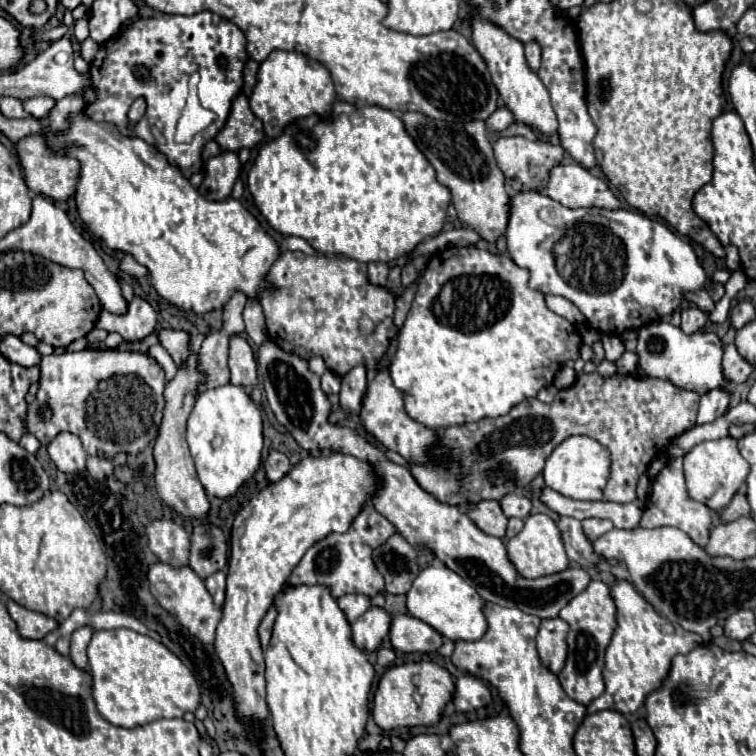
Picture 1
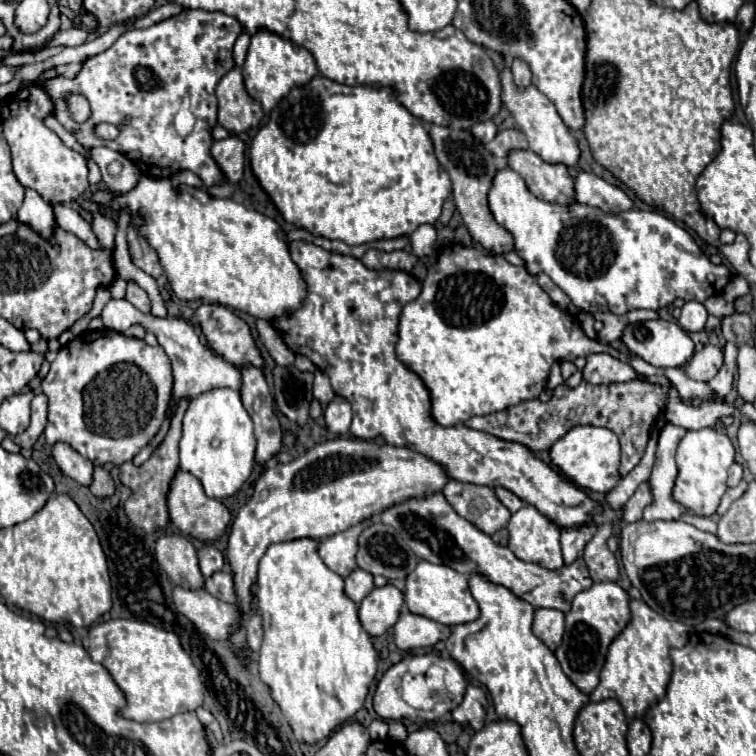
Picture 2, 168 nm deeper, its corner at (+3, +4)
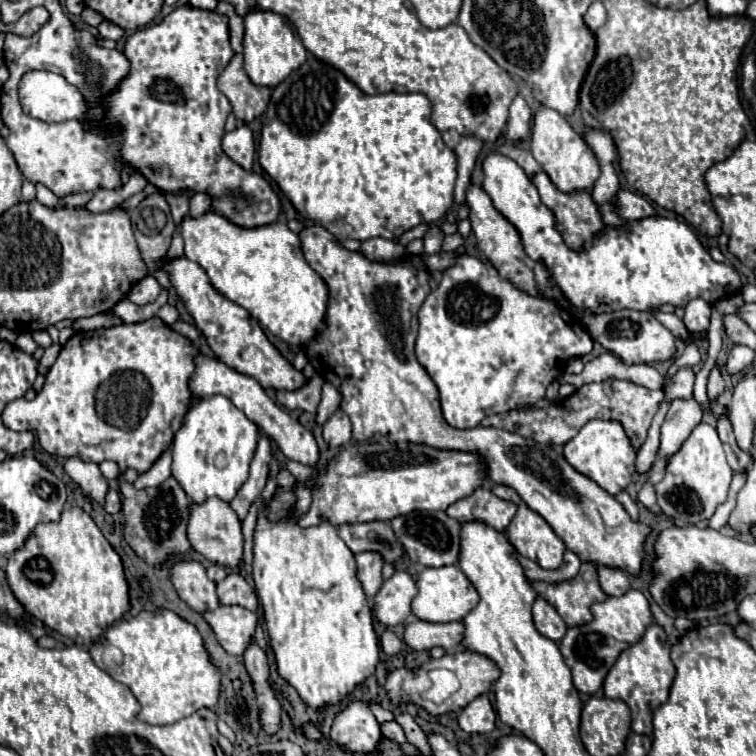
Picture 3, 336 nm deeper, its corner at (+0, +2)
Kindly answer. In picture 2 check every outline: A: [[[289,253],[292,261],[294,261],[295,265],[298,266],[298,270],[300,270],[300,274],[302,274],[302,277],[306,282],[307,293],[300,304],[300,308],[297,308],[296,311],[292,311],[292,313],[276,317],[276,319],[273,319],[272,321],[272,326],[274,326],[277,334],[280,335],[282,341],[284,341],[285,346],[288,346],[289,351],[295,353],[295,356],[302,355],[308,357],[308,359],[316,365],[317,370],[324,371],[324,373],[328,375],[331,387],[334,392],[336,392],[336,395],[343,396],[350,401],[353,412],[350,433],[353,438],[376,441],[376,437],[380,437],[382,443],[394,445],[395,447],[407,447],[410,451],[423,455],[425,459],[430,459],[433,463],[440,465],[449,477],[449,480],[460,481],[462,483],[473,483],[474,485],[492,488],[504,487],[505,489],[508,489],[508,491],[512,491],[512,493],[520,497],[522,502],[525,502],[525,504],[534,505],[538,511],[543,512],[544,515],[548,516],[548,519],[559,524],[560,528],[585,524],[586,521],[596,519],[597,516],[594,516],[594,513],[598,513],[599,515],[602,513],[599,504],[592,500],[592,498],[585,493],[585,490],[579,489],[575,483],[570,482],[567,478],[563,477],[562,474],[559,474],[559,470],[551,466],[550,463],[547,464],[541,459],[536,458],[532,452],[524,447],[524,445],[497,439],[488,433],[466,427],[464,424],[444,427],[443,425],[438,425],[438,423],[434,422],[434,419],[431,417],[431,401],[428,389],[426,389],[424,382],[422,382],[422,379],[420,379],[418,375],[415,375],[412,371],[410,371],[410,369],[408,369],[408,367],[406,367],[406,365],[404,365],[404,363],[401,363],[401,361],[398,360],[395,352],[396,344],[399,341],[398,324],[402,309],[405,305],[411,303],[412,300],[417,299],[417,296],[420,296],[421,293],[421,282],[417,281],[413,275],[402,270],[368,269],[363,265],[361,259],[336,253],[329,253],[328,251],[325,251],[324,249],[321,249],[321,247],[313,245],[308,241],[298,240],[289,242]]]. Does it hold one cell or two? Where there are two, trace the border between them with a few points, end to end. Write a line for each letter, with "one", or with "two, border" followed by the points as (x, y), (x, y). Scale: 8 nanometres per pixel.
A: one

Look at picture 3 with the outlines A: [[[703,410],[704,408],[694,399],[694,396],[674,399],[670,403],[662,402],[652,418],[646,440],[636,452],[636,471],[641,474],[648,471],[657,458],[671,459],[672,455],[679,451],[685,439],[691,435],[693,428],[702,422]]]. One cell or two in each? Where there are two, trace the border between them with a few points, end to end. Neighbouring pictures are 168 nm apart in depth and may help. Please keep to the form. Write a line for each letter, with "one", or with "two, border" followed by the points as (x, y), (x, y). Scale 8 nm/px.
A: two, border (669, 403), (659, 429), (658, 457)

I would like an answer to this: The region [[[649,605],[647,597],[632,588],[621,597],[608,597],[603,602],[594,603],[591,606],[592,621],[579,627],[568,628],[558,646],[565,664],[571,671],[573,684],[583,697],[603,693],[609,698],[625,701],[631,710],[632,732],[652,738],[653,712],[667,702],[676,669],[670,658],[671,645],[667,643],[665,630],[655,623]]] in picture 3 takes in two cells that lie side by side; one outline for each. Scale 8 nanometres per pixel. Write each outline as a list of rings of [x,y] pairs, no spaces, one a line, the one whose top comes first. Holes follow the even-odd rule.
[[[631,588],[621,597],[608,597],[603,602],[594,603],[591,606],[592,621],[567,629],[558,646],[571,671],[573,684],[583,697],[601,693],[605,677],[617,662],[619,654],[641,641],[647,627],[655,622],[649,605],[641,591]]]
[[[655,622],[647,627],[641,641],[619,654],[617,662],[607,673],[601,693],[612,699],[621,699],[629,706],[632,715],[632,732],[652,738],[653,712],[669,698],[676,669],[670,658],[671,645],[667,643],[665,630]]]

